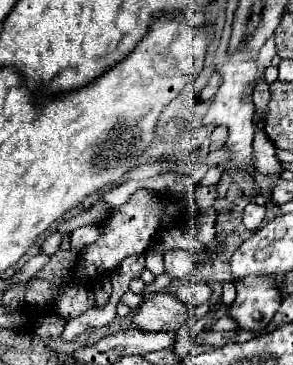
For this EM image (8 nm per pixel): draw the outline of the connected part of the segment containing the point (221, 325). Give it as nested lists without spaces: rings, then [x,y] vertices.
[[[225,315],[225,317],[221,317],[221,319],[217,319],[217,321],[215,321],[213,329],[215,329],[215,331],[239,331],[239,325],[235,323],[235,319],[233,319],[233,317]]]

